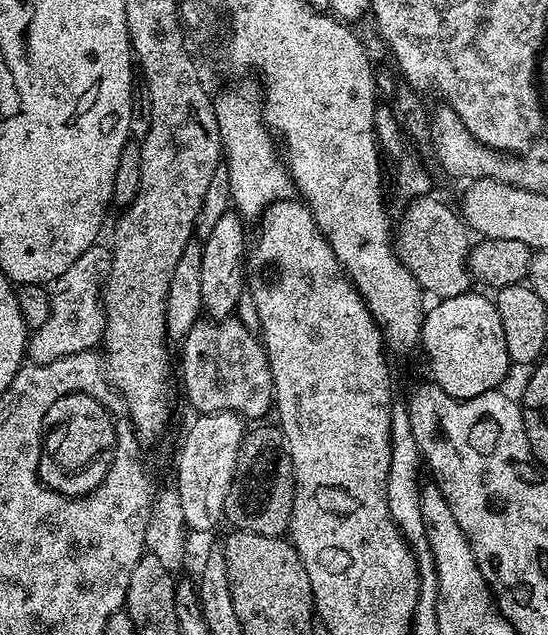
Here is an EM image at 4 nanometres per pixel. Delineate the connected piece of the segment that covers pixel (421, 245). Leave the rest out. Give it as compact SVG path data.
M417 197L405 207L401 220L396 220L392 232L393 249L397 259L415 277L426 296L434 295L434 300L450 299L470 294L469 248L471 232L464 219L441 199Z

